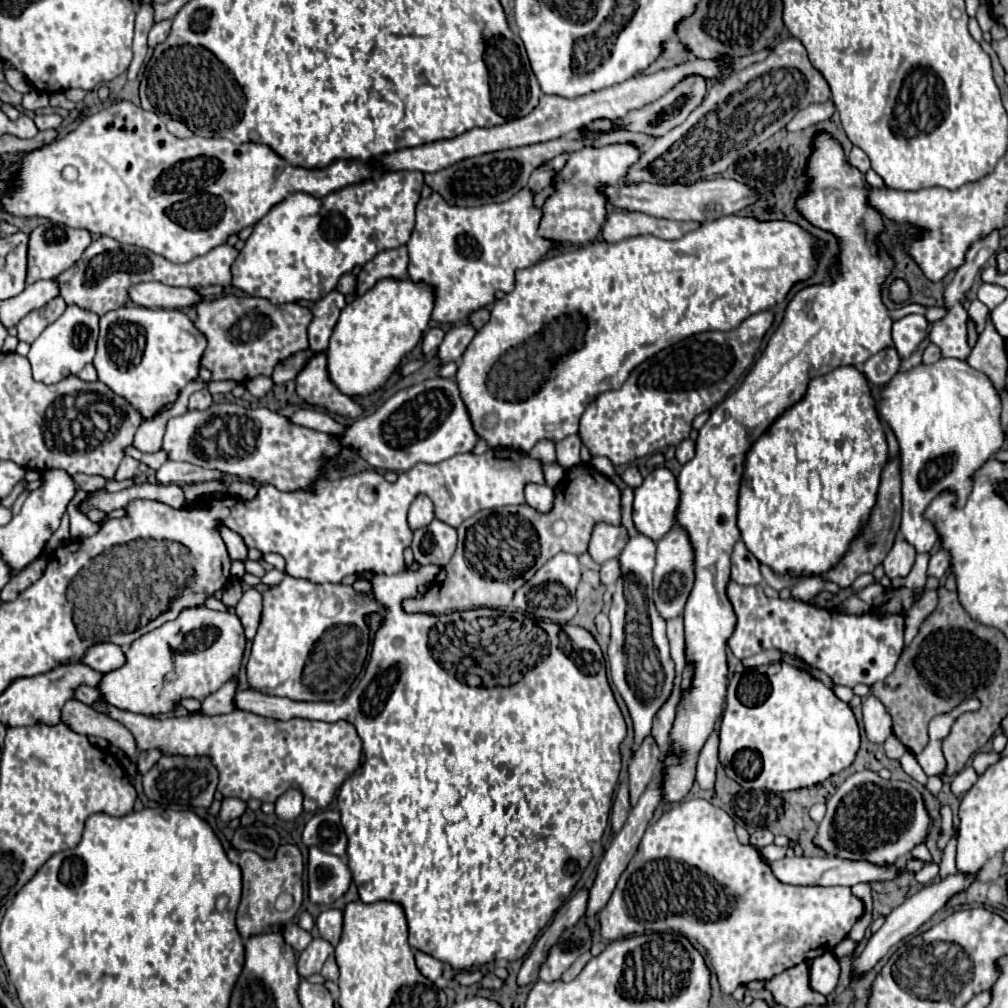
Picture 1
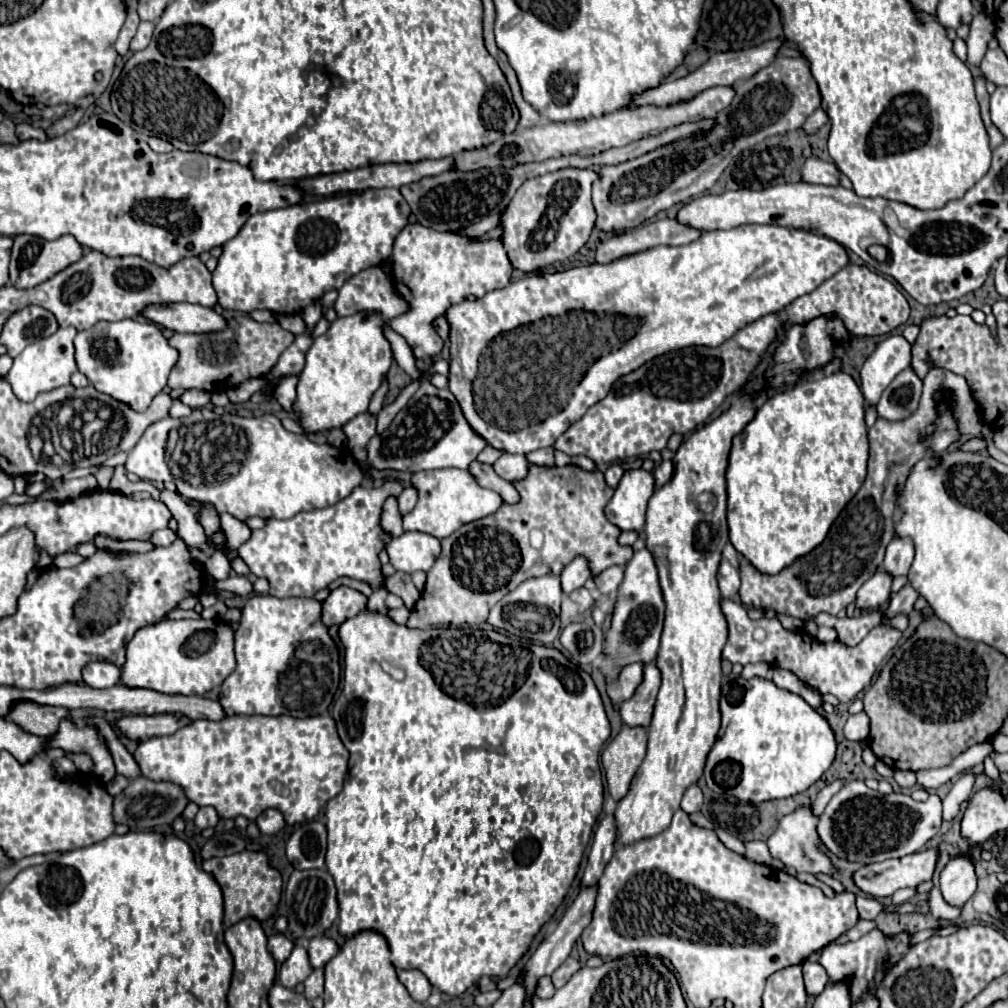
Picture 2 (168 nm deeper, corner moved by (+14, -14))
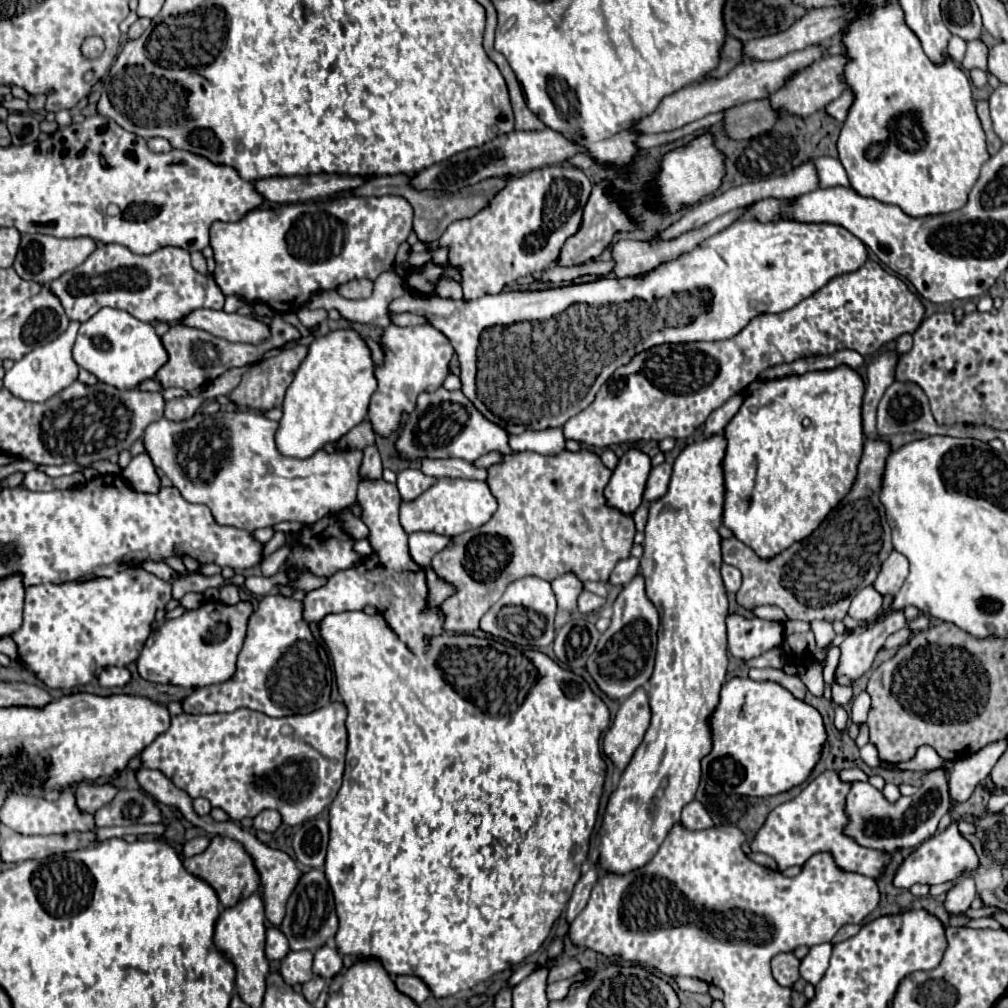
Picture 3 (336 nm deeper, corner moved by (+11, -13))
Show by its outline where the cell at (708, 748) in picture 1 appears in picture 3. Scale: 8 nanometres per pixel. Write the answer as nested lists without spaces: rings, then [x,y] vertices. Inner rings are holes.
[[[691,800],[683,812],[681,812],[681,824],[689,830],[703,830],[703,828],[711,828],[715,826],[711,816],[707,814],[707,810],[703,808],[703,804],[699,800]]]

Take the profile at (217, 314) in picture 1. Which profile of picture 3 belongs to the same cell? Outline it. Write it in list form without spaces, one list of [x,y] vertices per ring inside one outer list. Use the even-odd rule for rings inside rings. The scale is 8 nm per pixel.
[[[275,314],[267,326],[271,330],[271,336],[265,338],[263,342],[259,342],[259,344],[237,344],[237,342],[217,338],[217,336],[203,332],[203,330],[197,330],[197,328],[173,324],[169,328],[169,332],[161,338],[161,342],[167,350],[167,354],[169,354],[169,360],[157,372],[155,380],[159,380],[163,388],[177,386],[177,388],[183,388],[183,390],[193,390],[193,388],[199,388],[199,386],[213,382],[215,378],[219,378],[229,368],[235,368],[235,366],[241,368],[241,366],[247,366],[247,364],[261,362],[261,360],[265,360],[265,352],[269,352],[273,348],[281,348],[281,346],[301,338],[301,332],[295,326],[287,324],[279,314]]]

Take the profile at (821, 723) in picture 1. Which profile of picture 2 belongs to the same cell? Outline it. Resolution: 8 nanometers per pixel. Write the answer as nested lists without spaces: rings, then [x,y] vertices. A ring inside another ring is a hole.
[[[734,679],[722,687],[722,727],[718,731],[718,739],[708,753],[704,779],[706,785],[714,793],[728,793],[742,801],[760,803],[770,799],[784,799],[796,793],[806,791],[812,783],[816,783],[822,773],[832,765],[836,755],[836,741],[828,721],[812,709],[802,697],[776,687],[766,679],[750,679],[744,681]]]

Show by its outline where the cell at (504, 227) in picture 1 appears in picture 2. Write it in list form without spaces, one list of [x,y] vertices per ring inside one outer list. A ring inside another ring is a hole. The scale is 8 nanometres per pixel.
[[[420,223],[406,225],[394,243],[392,275],[394,287],[408,301],[410,311],[394,317],[390,327],[406,339],[416,359],[436,357],[440,355],[444,343],[432,327],[432,321],[444,315],[450,305],[464,301],[468,295],[484,297],[488,291],[506,287],[510,283],[512,271],[514,269],[504,255],[500,239],[474,243],[462,235],[432,231]]]

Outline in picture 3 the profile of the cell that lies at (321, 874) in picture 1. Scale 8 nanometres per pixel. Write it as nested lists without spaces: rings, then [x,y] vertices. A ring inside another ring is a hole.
[[[307,870],[299,878],[293,894],[287,902],[287,916],[279,930],[287,936],[291,950],[311,950],[315,952],[323,946],[331,936],[337,934],[337,914],[335,914],[335,900],[331,886],[325,878],[323,870]]]

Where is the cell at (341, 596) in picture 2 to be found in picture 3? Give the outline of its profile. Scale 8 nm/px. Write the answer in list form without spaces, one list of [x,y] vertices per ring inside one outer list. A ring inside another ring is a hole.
[[[365,478],[359,484],[357,502],[363,508],[361,520],[369,526],[369,542],[375,548],[371,556],[367,556],[363,562],[353,566],[351,570],[341,570],[329,578],[329,582],[313,590],[305,596],[305,620],[307,622],[321,622],[327,614],[339,614],[339,612],[351,612],[351,610],[363,610],[367,604],[375,606],[379,614],[387,620],[387,624],[399,634],[399,638],[413,650],[427,648],[423,642],[423,636],[437,636],[443,632],[443,614],[433,608],[429,612],[423,612],[425,598],[427,598],[427,584],[425,584],[425,572],[421,566],[417,566],[407,550],[407,532],[399,524],[399,506],[401,496],[395,484],[387,484],[385,480],[371,480]]]

